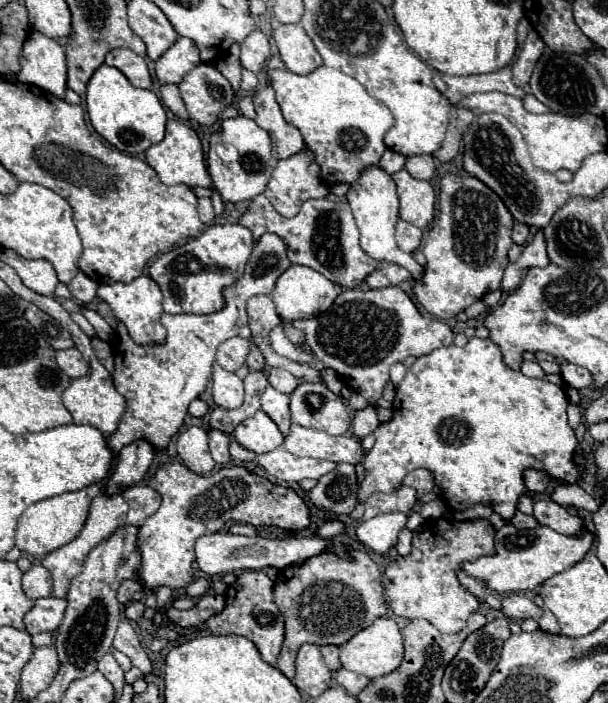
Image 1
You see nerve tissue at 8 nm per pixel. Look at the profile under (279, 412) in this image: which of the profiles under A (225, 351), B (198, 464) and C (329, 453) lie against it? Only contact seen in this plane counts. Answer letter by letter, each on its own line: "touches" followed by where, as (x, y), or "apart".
A: apart
B: apart
C: touches (289, 430)

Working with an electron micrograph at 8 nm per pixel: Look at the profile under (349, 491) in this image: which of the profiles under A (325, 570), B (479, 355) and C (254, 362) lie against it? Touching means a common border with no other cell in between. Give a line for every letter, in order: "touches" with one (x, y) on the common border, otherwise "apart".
A: apart
B: touches (357, 492)
C: apart

